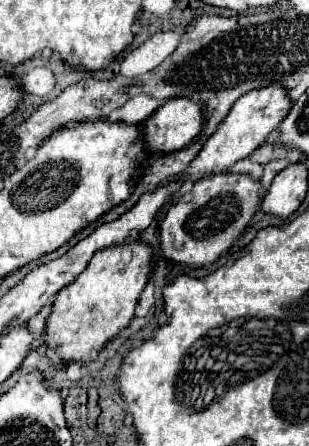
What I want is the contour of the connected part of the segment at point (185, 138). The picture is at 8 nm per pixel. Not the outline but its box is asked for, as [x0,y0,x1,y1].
[143,99,203,153]

